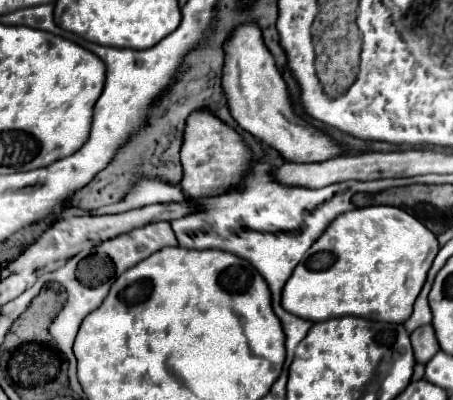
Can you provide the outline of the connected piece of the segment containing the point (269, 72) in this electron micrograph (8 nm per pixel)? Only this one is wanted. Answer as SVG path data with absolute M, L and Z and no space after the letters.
M248 21L232 29L222 49L226 57L222 67L222 89L226 93L230 115L244 131L272 145L286 161L292 163L318 163L340 155L340 149L326 135L294 115L286 83L276 69L272 53L264 45L262 29L256 21Z

